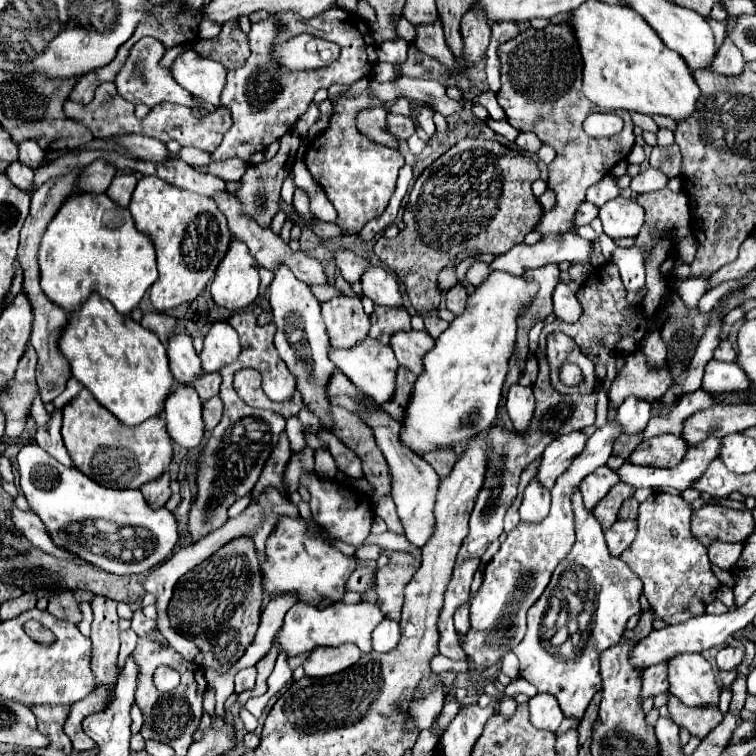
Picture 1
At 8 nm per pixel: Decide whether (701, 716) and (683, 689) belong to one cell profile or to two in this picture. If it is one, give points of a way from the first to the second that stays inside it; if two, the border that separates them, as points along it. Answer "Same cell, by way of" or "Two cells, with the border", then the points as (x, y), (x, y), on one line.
Two cells, with the border (669, 694), (675, 695), (678, 699), (680, 699), (682, 703), (685, 703), (690, 707), (701, 707), (706, 705), (717, 706)

